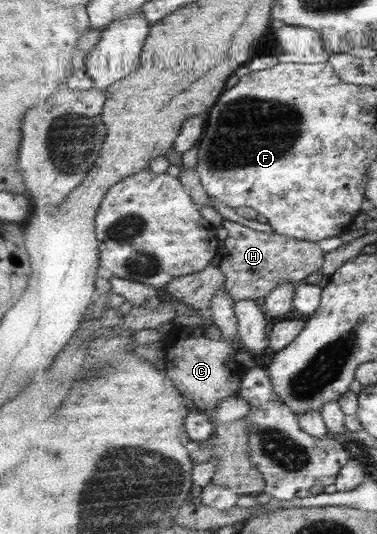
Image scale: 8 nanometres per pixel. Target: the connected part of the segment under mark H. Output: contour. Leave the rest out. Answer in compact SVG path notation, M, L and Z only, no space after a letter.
M223 219L222 226L227 229L228 237L224 240L225 253L222 255L219 264L220 270L226 274L226 290L234 300L254 299L263 301L278 287L284 283L299 285L314 272L322 271L325 264L324 250L318 246L317 242L298 240L290 238L276 232L262 232L243 224Z

